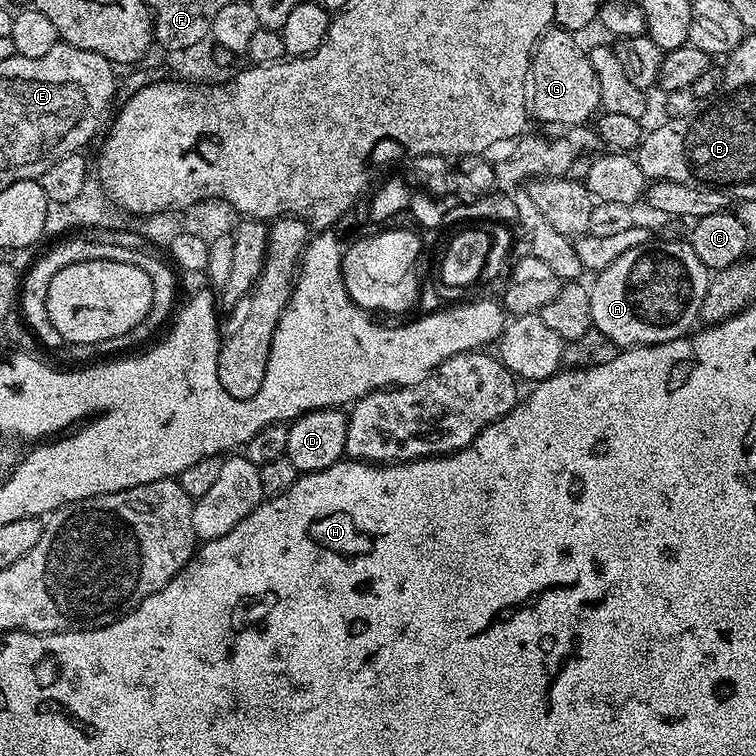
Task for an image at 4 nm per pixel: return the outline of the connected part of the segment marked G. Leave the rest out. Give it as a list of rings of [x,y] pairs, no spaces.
[[[553,26],[533,48],[528,70],[528,114],[533,121],[584,126],[597,115],[600,108],[598,77],[594,74],[594,66],[590,66],[587,51],[583,47],[580,49],[576,40],[579,39],[573,33]]]

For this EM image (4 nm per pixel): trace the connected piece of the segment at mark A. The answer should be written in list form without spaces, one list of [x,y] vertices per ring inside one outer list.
[[[683,239],[634,246],[634,250],[618,254],[610,266],[595,273],[593,280],[596,281],[588,288],[592,327],[610,338],[620,350],[638,348],[642,344],[665,344],[677,340],[679,336],[687,336],[693,331],[692,323],[700,320],[700,307],[706,298],[709,279],[710,269]]]

